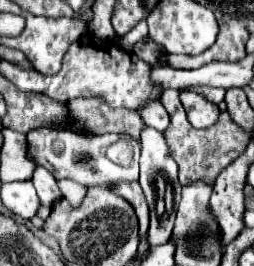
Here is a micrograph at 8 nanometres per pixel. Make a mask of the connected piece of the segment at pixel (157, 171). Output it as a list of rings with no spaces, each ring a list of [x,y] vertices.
[[[145,127],[141,133],[141,177],[139,177],[141,189],[145,193],[149,211],[151,211],[151,225],[149,225],[149,247],[155,247],[159,243],[167,243],[171,231],[173,231],[173,223],[175,223],[175,215],[177,215],[177,207],[181,201],[181,185],[177,181],[177,163],[171,159],[169,151],[167,151],[167,143],[163,133]]]

